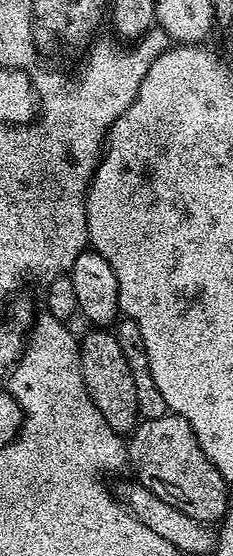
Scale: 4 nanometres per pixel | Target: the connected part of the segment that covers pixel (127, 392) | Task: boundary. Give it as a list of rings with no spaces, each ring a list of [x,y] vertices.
[[[95,327],[79,343],[81,351],[81,374],[88,387],[93,402],[103,412],[103,417],[118,431],[130,430],[138,418],[138,399],[135,387],[135,377],[127,363],[126,355],[112,331],[103,327]]]

